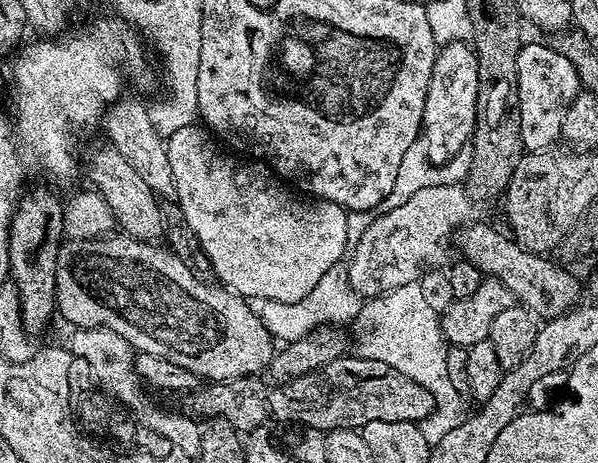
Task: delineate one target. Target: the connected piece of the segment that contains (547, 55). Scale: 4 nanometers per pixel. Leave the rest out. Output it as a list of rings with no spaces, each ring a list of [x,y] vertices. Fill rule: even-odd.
[[[526,42],[518,50],[516,74],[514,75],[513,81],[518,86],[520,138],[522,139],[523,149],[526,152],[539,152],[545,148],[557,145],[562,134],[564,114],[568,114],[568,106],[572,106],[572,102],[580,91],[576,66],[572,66],[572,62],[568,58],[564,58],[564,54],[560,54],[549,43],[530,44],[530,42]]]

